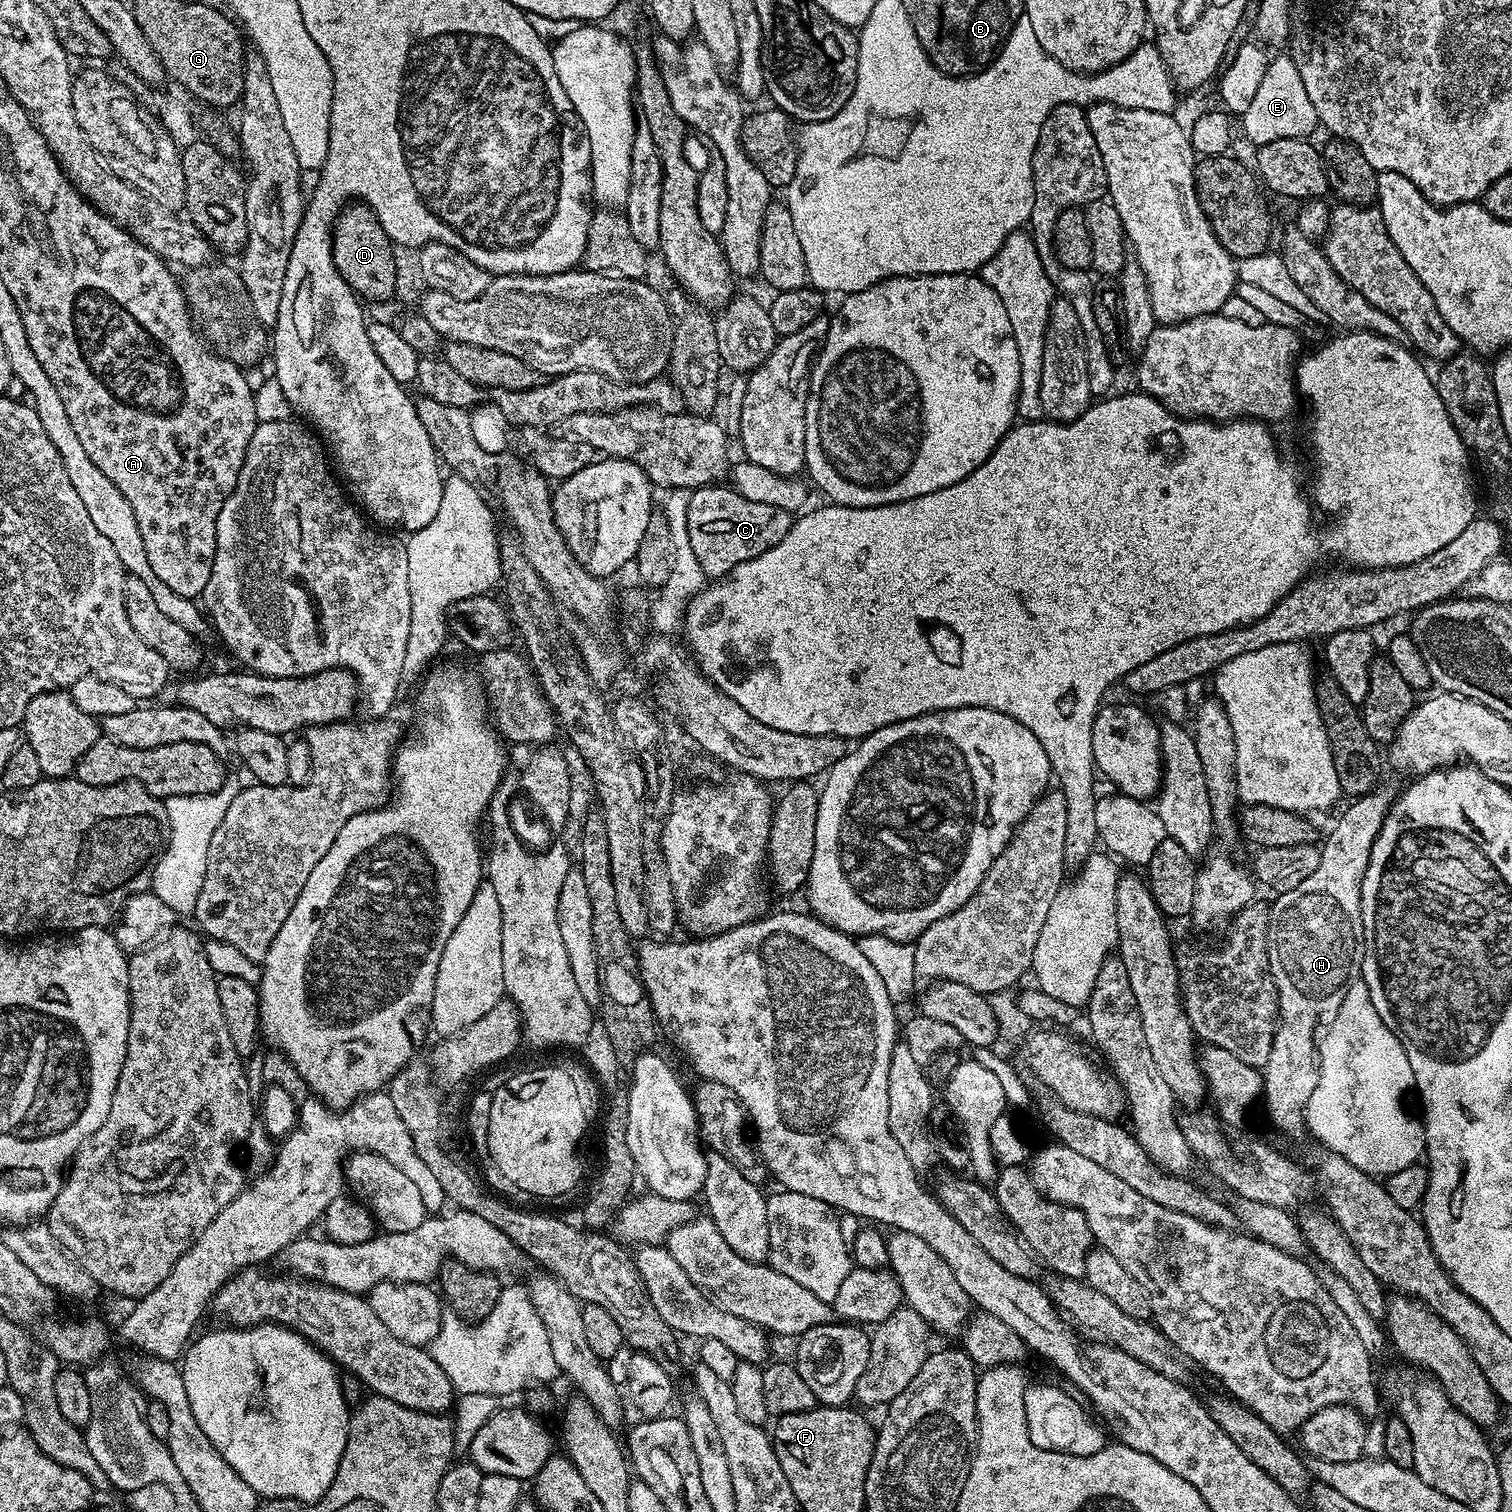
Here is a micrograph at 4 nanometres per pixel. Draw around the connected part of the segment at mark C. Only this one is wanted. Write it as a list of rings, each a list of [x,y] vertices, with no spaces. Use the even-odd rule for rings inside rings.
[[[705,486],[692,492],[682,528],[688,531],[688,551],[694,564],[701,568],[699,571],[708,578],[727,578],[734,566],[758,558],[758,554],[770,550],[770,546],[778,546],[778,542],[786,538],[794,516],[778,506],[752,502],[732,486],[716,487]]]

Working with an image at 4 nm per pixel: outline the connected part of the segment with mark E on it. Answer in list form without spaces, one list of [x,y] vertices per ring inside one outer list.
[[[1291,55],[1274,56],[1269,61],[1258,91],[1246,113],[1240,116],[1240,122],[1242,122],[1245,139],[1257,146],[1284,137],[1307,139],[1316,128],[1319,129],[1321,123],[1317,110],[1307,97],[1301,74],[1298,73]]]

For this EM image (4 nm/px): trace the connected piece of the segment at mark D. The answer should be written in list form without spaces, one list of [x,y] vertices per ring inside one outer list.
[[[352,202],[332,225],[332,266],[364,300],[388,300],[396,292],[396,252],[391,238],[382,230],[374,210],[363,202]]]

